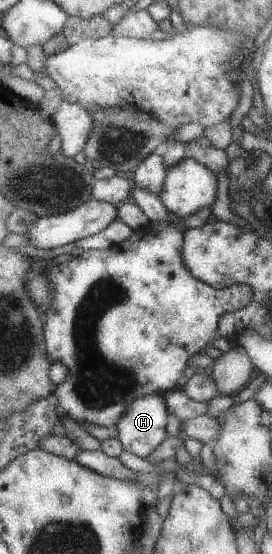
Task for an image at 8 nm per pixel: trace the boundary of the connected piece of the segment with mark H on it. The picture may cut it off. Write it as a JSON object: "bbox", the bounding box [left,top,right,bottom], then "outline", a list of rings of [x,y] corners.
{"bbox":[115,393,167,458],"outline":[[[159,393],[133,398],[115,422],[116,438],[130,454],[145,458],[166,437],[167,412]]]}

